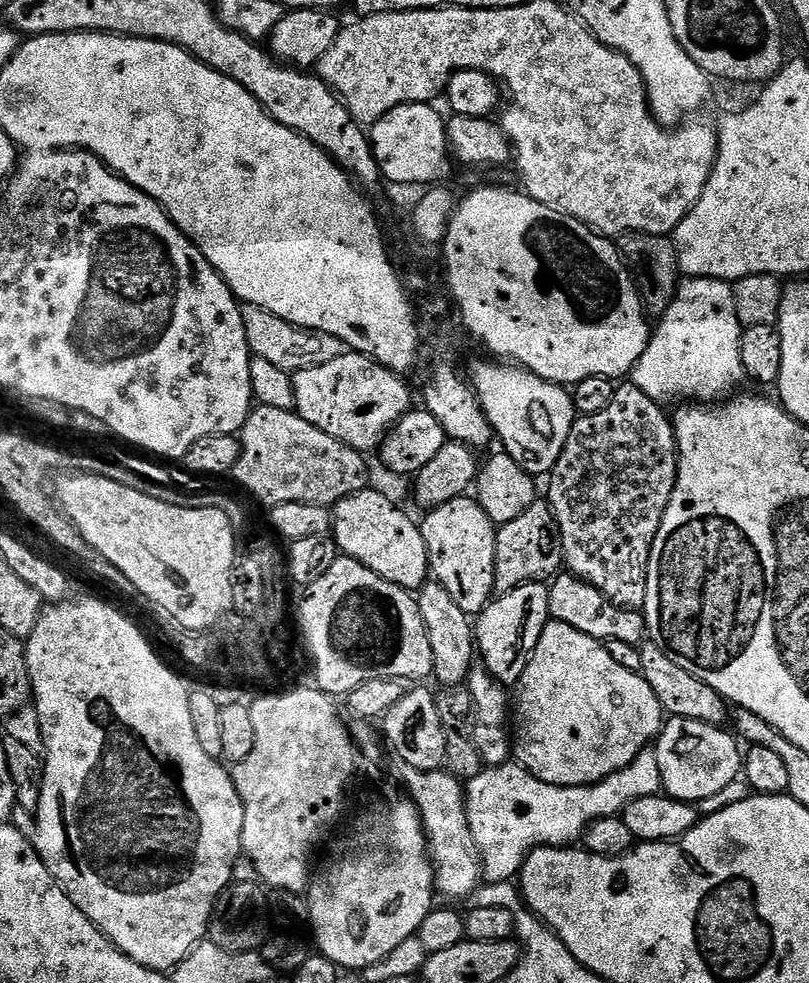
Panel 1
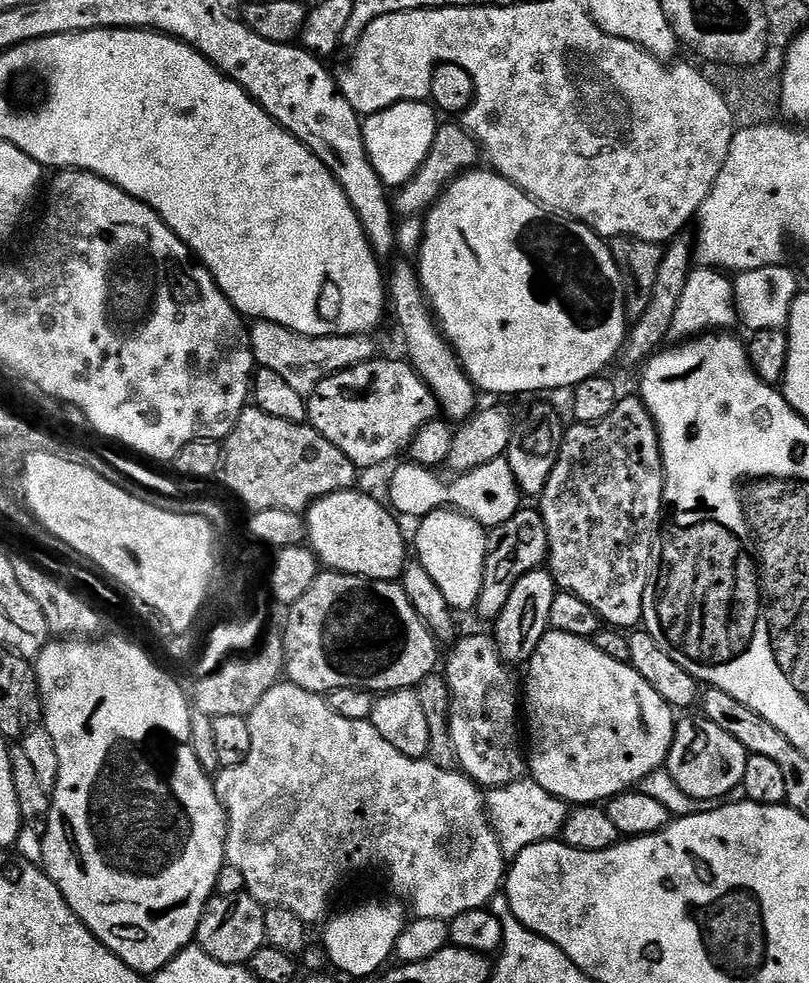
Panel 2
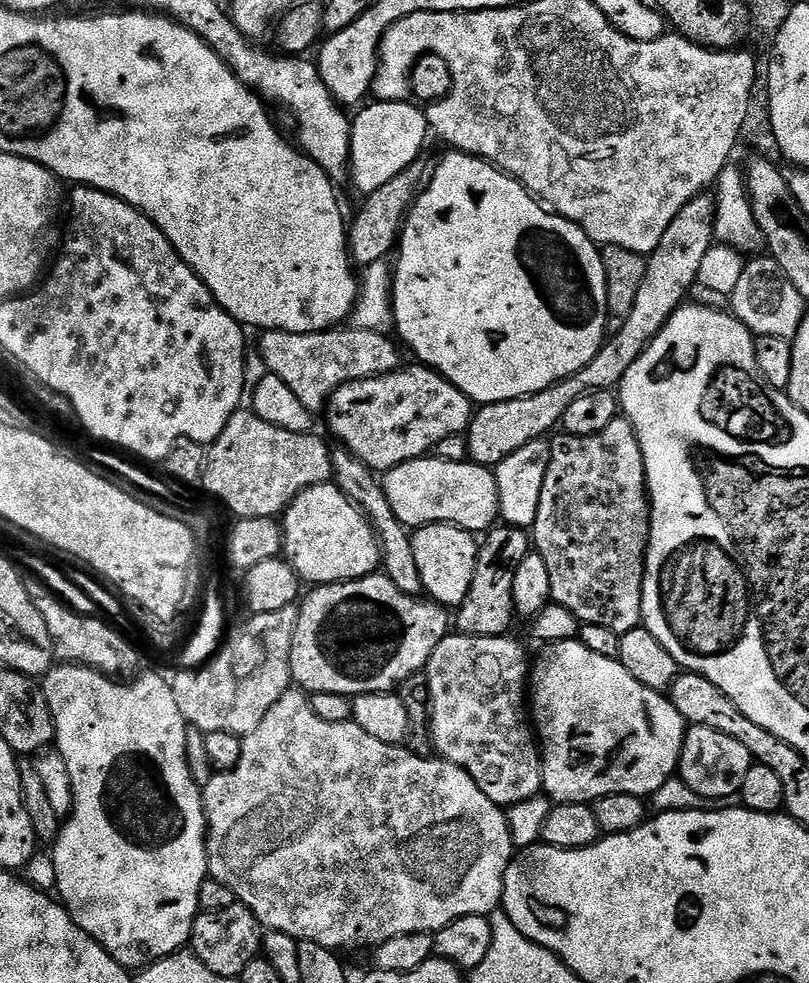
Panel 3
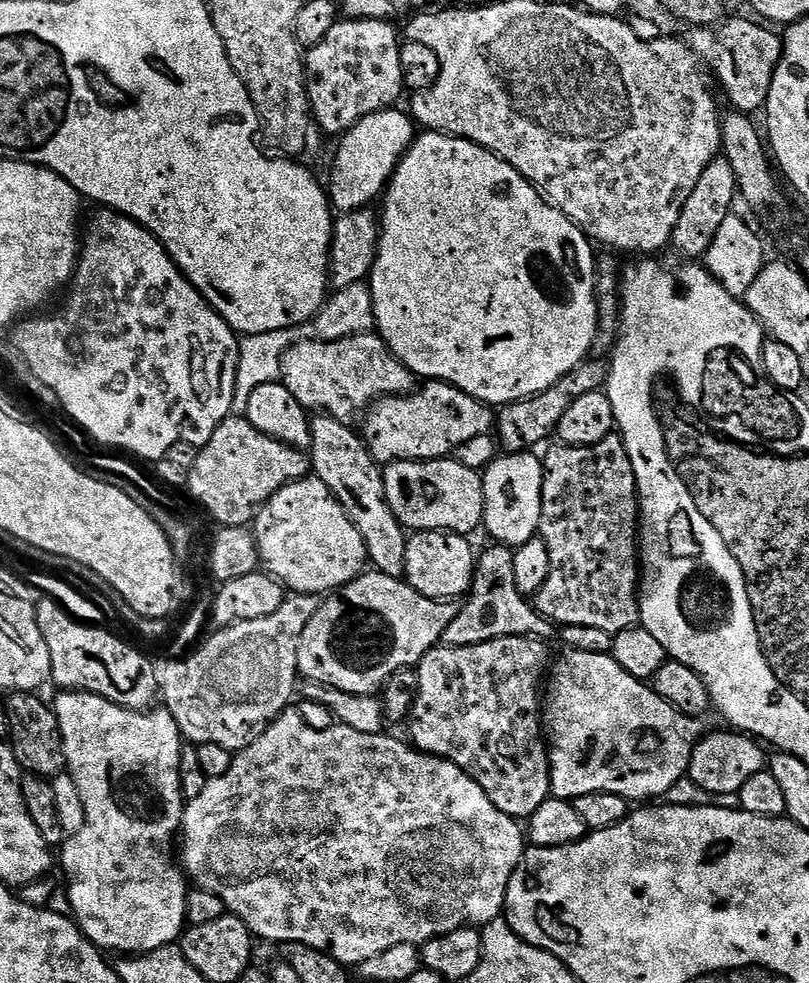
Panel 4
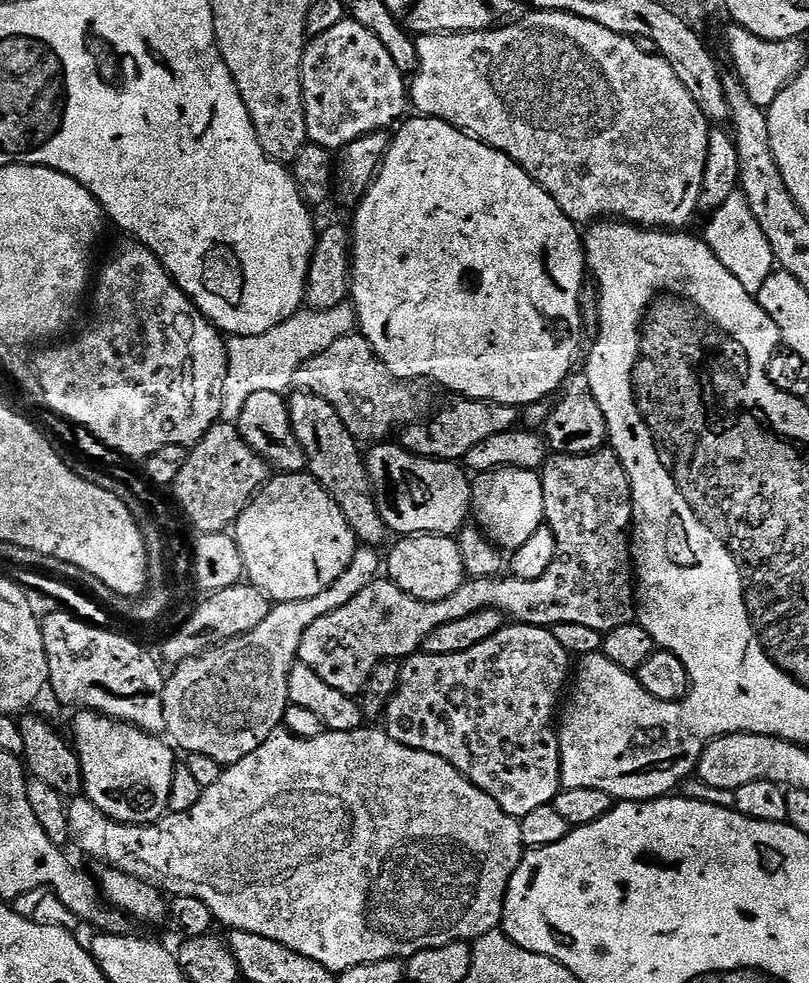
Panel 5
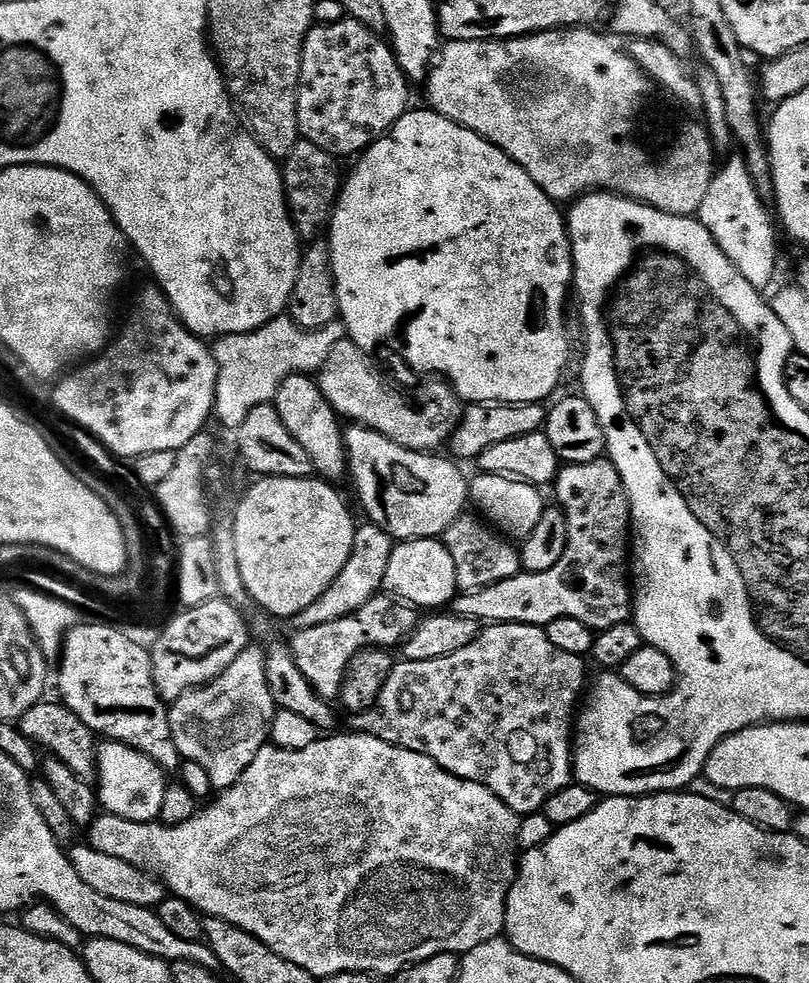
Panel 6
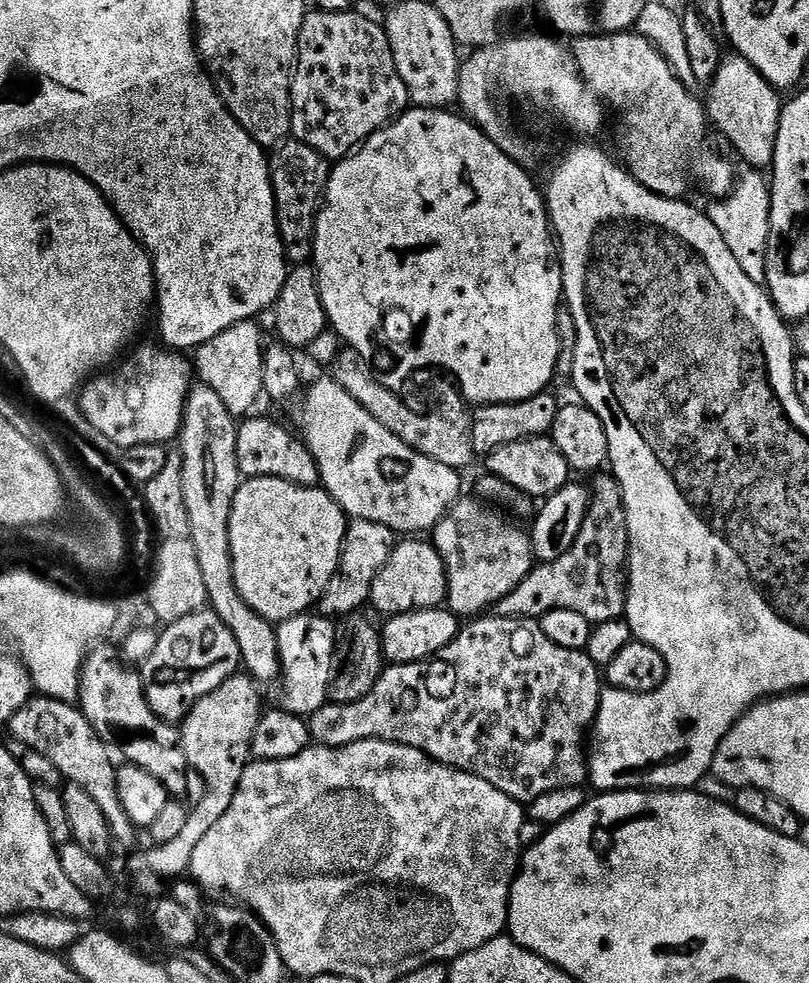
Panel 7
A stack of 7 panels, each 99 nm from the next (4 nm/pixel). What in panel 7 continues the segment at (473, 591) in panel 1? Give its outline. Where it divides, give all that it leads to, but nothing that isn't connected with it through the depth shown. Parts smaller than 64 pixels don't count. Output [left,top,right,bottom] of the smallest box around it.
[370,538,448,617]

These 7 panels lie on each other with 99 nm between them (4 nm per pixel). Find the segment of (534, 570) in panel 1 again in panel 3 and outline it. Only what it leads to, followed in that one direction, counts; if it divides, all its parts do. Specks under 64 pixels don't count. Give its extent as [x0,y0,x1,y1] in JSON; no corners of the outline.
[456,526,530,636]

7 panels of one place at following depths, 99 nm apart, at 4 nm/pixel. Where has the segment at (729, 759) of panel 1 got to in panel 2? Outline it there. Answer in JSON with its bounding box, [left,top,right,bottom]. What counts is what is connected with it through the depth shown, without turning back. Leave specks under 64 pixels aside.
[666,714,750,802]

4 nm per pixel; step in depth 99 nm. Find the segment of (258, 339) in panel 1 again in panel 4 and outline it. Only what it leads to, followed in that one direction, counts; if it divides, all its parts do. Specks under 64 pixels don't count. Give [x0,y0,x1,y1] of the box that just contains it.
[280,334,418,425]

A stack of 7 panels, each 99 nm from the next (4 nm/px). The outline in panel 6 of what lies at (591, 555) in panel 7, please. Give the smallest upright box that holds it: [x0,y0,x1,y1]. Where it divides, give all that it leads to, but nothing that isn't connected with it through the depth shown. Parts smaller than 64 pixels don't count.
[450,458,634,630]

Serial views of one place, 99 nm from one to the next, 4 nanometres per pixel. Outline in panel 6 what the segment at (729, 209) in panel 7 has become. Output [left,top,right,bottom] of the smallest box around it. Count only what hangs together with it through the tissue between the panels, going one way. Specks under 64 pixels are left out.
[698,158,776,290]

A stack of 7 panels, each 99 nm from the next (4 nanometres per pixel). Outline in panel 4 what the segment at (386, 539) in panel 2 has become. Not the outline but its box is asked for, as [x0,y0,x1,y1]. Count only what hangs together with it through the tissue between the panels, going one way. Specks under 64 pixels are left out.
[254,474,368,597]

